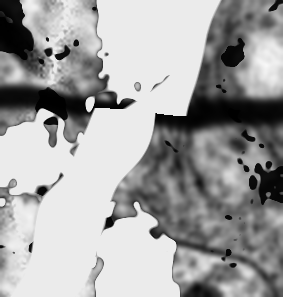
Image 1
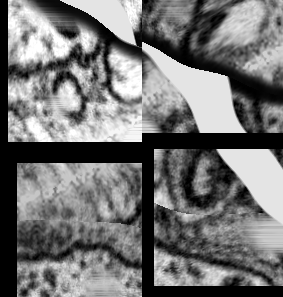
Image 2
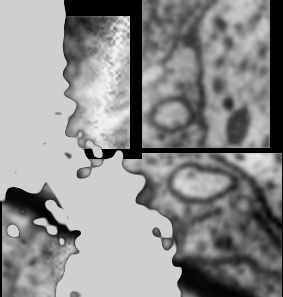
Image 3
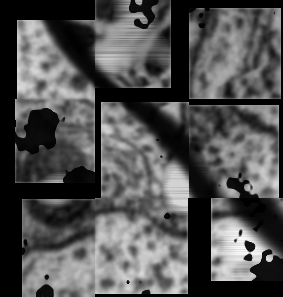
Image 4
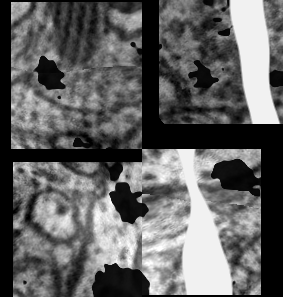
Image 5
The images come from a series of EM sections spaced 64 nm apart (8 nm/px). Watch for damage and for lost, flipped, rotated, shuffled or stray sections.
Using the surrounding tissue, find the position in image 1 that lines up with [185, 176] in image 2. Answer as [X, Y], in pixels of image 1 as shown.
[214, 172]

